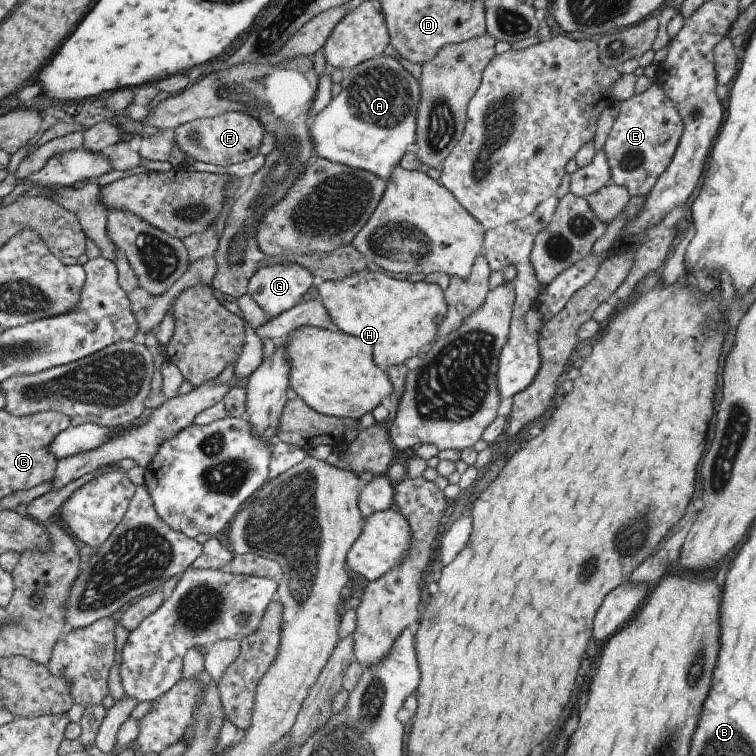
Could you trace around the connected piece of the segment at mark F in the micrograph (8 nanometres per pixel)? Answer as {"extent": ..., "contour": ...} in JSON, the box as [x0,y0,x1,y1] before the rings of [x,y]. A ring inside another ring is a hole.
{"extent":[174,110,265,166],"contour":[[[242,110],[230,111],[215,117],[196,119],[174,129],[175,142],[181,152],[195,161],[216,166],[232,166],[257,156],[264,138],[265,128],[260,120]]]}

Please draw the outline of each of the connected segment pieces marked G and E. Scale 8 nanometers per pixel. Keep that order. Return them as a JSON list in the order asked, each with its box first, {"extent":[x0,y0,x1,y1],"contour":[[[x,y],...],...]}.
[{"extent":[247,264,314,316],"contour":[[[300,264],[262,265],[250,278],[247,294],[270,316],[295,307],[314,286],[314,274]]]},{"extent":[604,82,684,197],"contour":[[[655,82],[646,91],[620,104],[620,114],[604,147],[611,168],[611,182],[628,189],[630,197],[646,196],[664,174],[684,130],[678,110]]]}]

